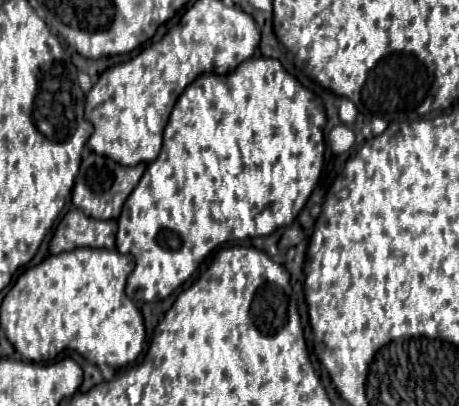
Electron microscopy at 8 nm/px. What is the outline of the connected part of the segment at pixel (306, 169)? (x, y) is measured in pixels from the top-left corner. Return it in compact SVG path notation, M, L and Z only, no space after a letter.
M249 58L241 62L233 72L227 74L215 74L215 72L203 72L195 82L191 82L185 92L179 96L171 118L165 128L165 140L161 154L147 166L143 178L127 198L121 216L119 216L119 230L117 230L117 250L123 254L131 254L135 258L135 268L127 278L127 296L135 302L157 302L167 298L173 290L177 290L195 270L197 266L207 258L209 252L213 252L217 246L229 242L229 240L245 240L245 238L255 238L255 236L267 236L275 232L281 226L289 226L295 216L301 212L305 206L307 198L311 196L319 174L323 166L323 150L325 150L325 140L323 140L323 126L327 122L325 116L325 106L323 100L313 94L311 90L303 88L301 82L291 76L279 60L275 58Z

